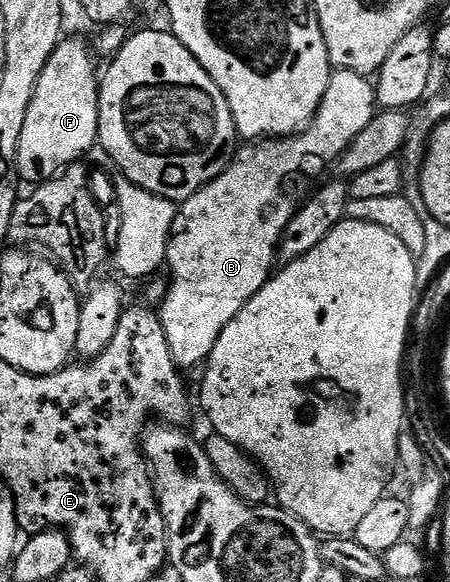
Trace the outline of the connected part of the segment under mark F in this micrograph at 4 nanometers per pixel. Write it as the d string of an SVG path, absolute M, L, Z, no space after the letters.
M67 36L65 39L59 41L58 46L56 47L56 51L52 51L52 55L48 59L48 63L44 67L44 71L42 72L42 74L40 75L40 79L36 83L36 91L32 95L32 104L30 106L28 106L28 116L25 117L25 119L24 119L24 131L20 131L20 147L18 148L18 176L19 176L19 178L21 178L21 180L23 182L34 181L33 183L41 183L43 181L48 181L48 180L50 180L51 177L56 177L56 176L58 176L59 173L63 172L63 170L65 170L67 165L73 165L75 163L81 162L83 160L82 156L84 156L86 152L87 152L86 153L86 156L87 156L87 154L89 154L91 152L91 150L93 150L95 148L95 146L98 145L98 87L100 84L100 73L99 73L99 70L98 70L98 73L96 70L94 70L95 54L92 52L92 49L91 49L92 54L90 54L89 47L86 46L85 43L82 42L80 38L78 38L78 37L70 37L69 38L69 37L70 36Z

